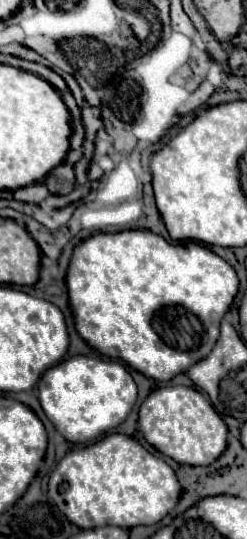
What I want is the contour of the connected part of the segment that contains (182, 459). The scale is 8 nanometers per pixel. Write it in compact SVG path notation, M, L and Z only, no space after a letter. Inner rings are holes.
M157 387L139 409L139 431L159 453L185 465L211 465L227 447L227 427L209 401L193 387Z

